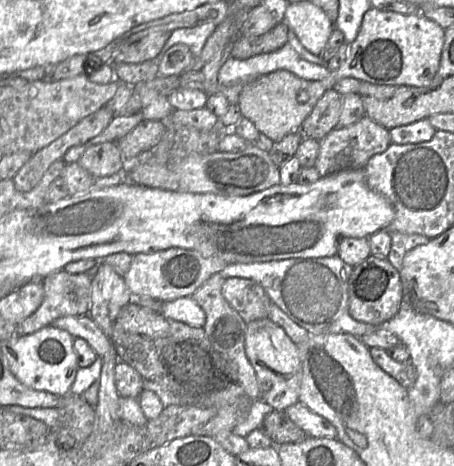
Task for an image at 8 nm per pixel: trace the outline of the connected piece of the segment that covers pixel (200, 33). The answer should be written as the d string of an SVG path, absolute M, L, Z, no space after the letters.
M206 23L195 27L185 27L174 30L170 33L170 36L163 45L160 53L155 59L153 59L153 61L155 61L156 65L158 66L164 53L170 47L178 43L187 45L194 57L199 57L207 39L214 32L216 26L217 25L212 23Z

